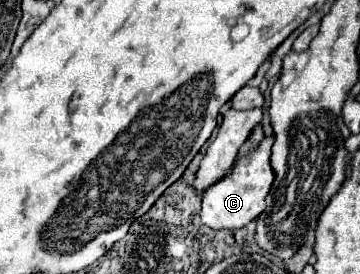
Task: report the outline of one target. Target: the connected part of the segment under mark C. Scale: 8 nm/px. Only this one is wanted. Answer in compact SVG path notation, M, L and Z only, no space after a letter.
M264 139L260 147L234 163L230 177L222 177L202 195L202 223L212 229L238 229L254 221L266 207L264 199L272 187L274 173L270 165L270 149L274 139Z

